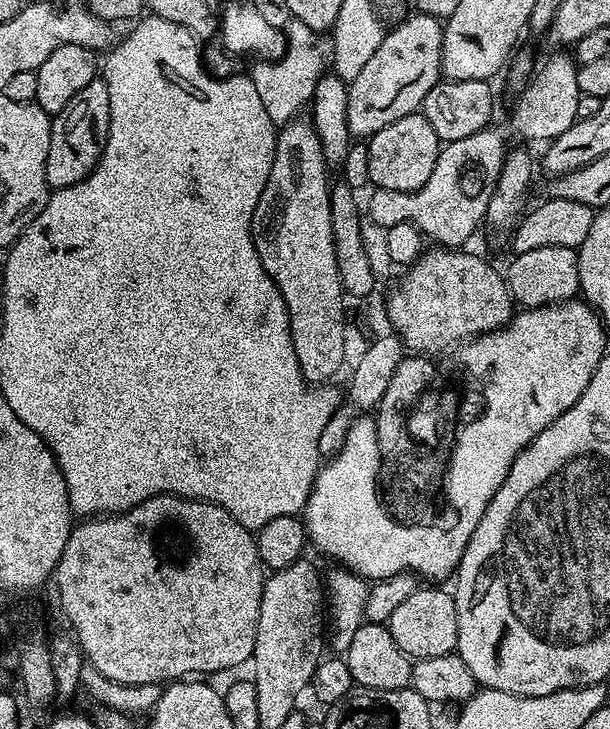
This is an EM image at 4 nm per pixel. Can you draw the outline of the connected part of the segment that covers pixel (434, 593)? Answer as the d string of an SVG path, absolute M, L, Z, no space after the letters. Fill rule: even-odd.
M420 586L406 602L398 605L398 610L390 614L386 621L390 634L394 634L394 642L398 642L398 650L402 650L413 661L422 658L438 658L442 654L456 652L458 642L458 610L456 597L451 591L443 592L440 586Z

